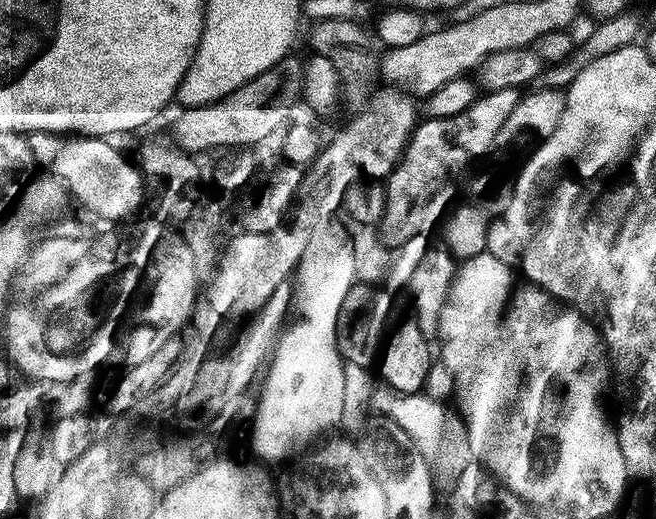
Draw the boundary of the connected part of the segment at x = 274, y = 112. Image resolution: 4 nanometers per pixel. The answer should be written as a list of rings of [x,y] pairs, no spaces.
[[[289,54],[285,60],[278,62],[278,66],[266,70],[266,74],[258,74],[258,78],[234,90],[234,94],[201,108],[180,110],[176,116],[174,143],[186,153],[197,154],[226,144],[252,146],[248,144],[260,144],[270,139],[280,127],[279,132],[289,123],[292,107],[301,103],[305,65],[305,61],[300,61],[296,54]]]

